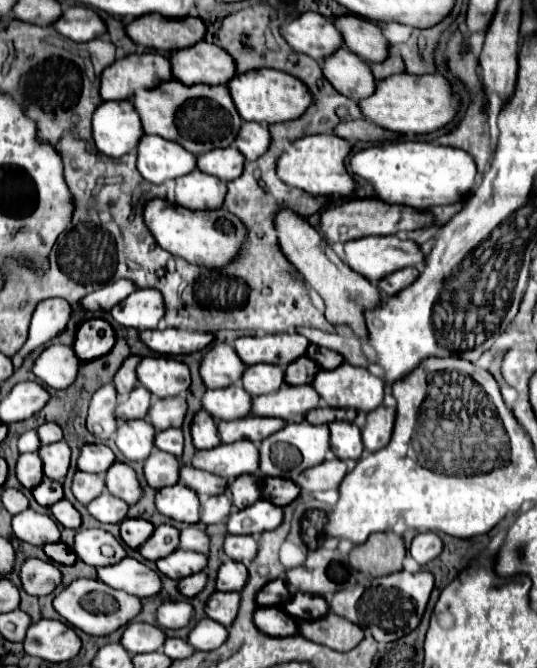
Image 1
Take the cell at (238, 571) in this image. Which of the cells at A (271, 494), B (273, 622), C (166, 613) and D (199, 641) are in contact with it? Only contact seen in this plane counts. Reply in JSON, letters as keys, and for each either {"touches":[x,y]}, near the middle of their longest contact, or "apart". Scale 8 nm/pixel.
{"A":"apart","B":"apart","C":"apart","D":"apart"}

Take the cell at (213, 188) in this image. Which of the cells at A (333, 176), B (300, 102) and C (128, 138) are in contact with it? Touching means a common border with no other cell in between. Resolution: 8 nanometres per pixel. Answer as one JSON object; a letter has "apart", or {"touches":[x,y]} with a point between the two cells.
{"A":"apart","B":"apart","C":"apart"}

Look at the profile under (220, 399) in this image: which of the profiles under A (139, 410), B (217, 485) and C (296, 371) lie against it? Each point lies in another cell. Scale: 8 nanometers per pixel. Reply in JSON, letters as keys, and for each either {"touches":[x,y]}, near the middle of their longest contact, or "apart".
{"A":"apart","B":"apart","C":"apart"}

